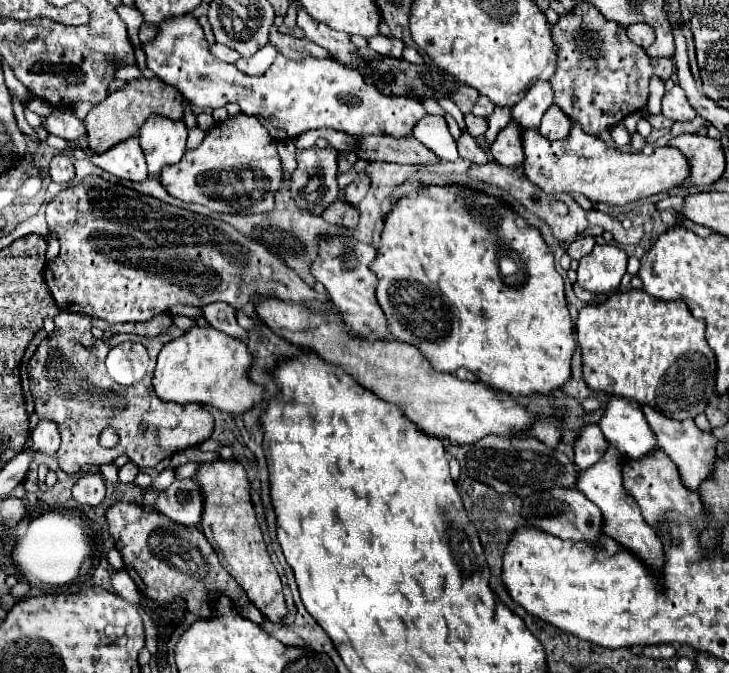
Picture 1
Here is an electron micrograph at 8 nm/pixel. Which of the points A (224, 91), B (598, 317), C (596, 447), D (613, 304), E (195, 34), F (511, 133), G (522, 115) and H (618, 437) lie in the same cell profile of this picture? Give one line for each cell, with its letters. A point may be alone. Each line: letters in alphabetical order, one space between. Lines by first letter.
A E
B D
C
F
G
H

